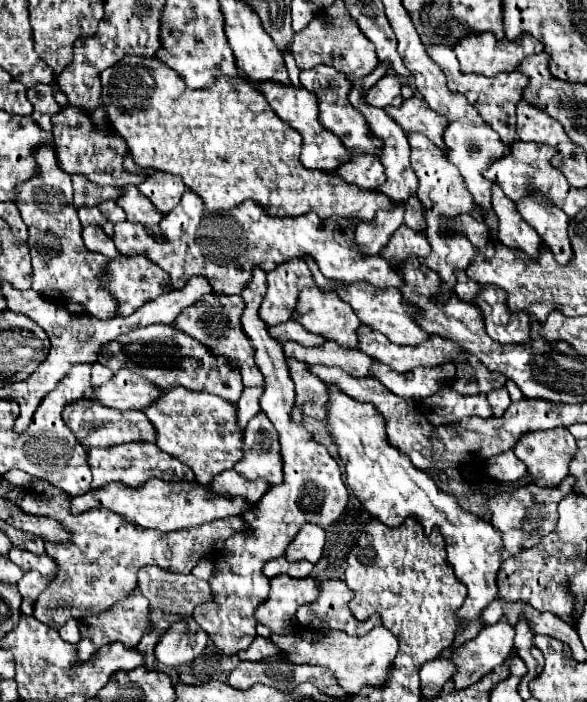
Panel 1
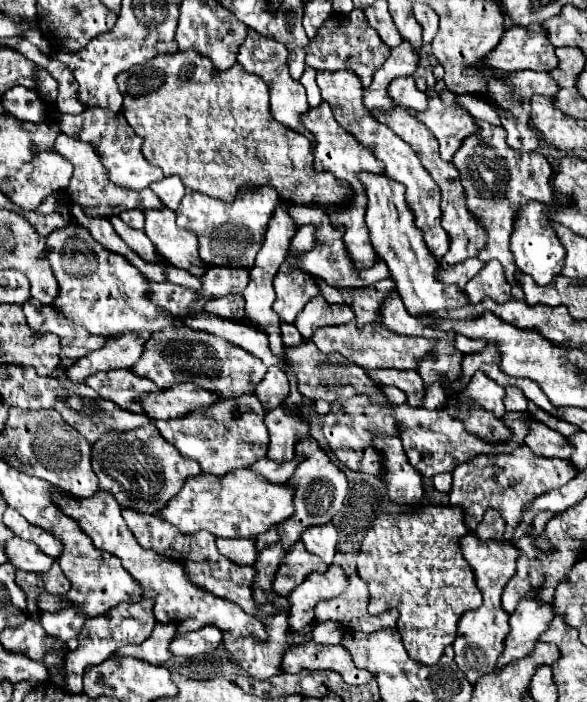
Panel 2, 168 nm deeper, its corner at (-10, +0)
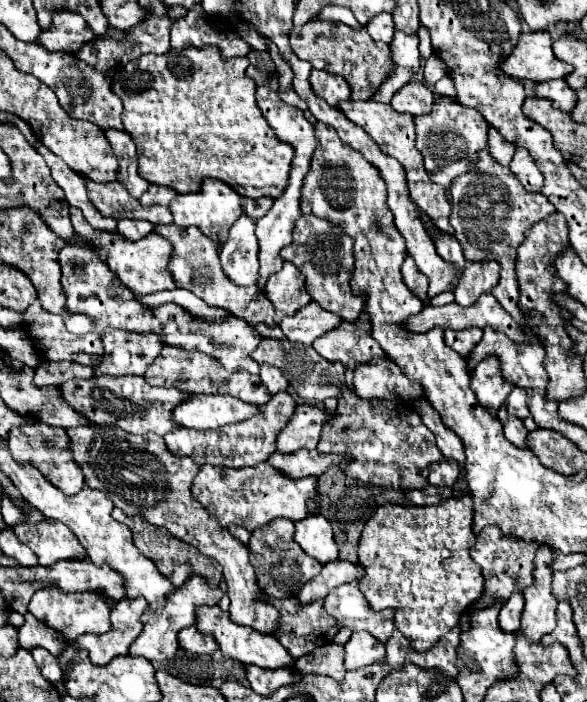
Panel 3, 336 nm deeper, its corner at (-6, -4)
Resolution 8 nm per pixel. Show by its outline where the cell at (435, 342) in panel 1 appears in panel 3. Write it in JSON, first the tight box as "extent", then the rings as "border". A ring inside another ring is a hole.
{"extent":[312,322,386,370],"border":[[[344,322],[326,336],[314,340],[312,346],[320,356],[326,356],[326,360],[340,360],[348,370],[356,370],[360,364],[386,356],[366,324]]]}

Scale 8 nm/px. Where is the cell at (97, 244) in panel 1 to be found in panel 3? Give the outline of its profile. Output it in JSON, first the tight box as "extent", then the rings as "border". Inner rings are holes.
{"extent":[70,208,176,294],"border":[[[70,208],[70,220],[72,220],[72,226],[74,230],[86,238],[88,242],[92,242],[96,248],[104,250],[108,254],[108,266],[110,270],[136,294],[154,294],[154,292],[160,292],[160,290],[174,290],[176,284],[166,268],[168,260],[170,260],[170,244],[166,244],[166,240],[162,240],[162,236],[154,236],[148,234],[144,236],[142,240],[136,240],[136,242],[130,242],[118,234],[110,234],[110,232],[102,232],[102,230],[96,230],[92,228],[86,218],[82,216],[82,210],[78,208]]]}

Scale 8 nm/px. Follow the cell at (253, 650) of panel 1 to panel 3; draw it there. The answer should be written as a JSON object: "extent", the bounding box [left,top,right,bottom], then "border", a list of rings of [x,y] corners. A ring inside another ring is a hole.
{"extent":[294,644,346,682],"border":[[[338,644],[318,646],[314,652],[294,660],[294,672],[296,674],[324,674],[342,682],[346,674],[344,660],[342,660],[342,646]]]}

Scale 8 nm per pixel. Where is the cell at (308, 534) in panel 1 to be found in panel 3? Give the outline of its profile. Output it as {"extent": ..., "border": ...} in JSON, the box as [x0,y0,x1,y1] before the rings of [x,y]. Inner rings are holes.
{"extent":[294,514,338,564],"border":[[[322,514],[308,516],[296,522],[294,540],[308,556],[316,558],[320,564],[338,560],[338,546],[332,538],[332,528]]]}

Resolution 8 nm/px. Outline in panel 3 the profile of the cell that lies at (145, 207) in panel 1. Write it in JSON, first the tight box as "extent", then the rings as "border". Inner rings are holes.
{"extent":[154,224,274,324],"border":[[[160,224],[154,228],[154,232],[164,236],[174,246],[168,270],[174,276],[174,282],[178,288],[186,288],[194,292],[198,298],[202,298],[206,304],[220,306],[228,310],[232,316],[242,318],[250,324],[258,324],[258,322],[274,324],[274,306],[270,304],[270,300],[264,296],[258,296],[258,288],[254,286],[244,288],[244,286],[230,284],[230,280],[226,280],[220,266],[218,246],[212,240],[206,240],[206,236],[198,228],[194,226],[178,228],[176,224]]]}

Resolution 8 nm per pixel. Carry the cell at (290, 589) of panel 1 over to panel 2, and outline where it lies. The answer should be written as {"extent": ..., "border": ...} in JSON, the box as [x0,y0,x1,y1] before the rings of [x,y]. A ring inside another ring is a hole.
{"extent":[290,564,348,630],"border":[[[330,564],[328,572],[324,574],[310,574],[306,582],[302,582],[290,596],[290,628],[302,630],[306,624],[314,620],[314,606],[322,600],[336,598],[346,590],[348,576],[338,564]]]}

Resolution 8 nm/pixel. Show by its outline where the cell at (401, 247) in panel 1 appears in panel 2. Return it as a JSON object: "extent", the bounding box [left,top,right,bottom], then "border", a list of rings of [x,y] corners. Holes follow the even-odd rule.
{"extent":[316,70,450,258],"border":[[[338,70],[338,72],[318,72],[316,76],[316,82],[318,82],[318,88],[322,92],[322,100],[330,104],[334,116],[336,116],[336,122],[346,128],[358,142],[362,142],[364,146],[372,148],[374,156],[380,158],[384,164],[386,164],[386,176],[404,184],[406,186],[406,200],[410,204],[410,208],[414,210],[414,216],[416,216],[416,222],[418,226],[422,228],[424,232],[424,240],[426,240],[426,246],[430,248],[430,252],[436,256],[436,258],[442,258],[446,252],[448,252],[448,244],[450,244],[450,238],[446,236],[446,230],[440,226],[440,192],[438,192],[438,186],[434,184],[432,176],[422,168],[416,152],[408,146],[408,144],[402,144],[402,140],[398,140],[398,136],[386,128],[384,124],[376,122],[366,106],[362,104],[362,84],[358,80],[358,76],[354,76],[354,72],[350,70]]]}

